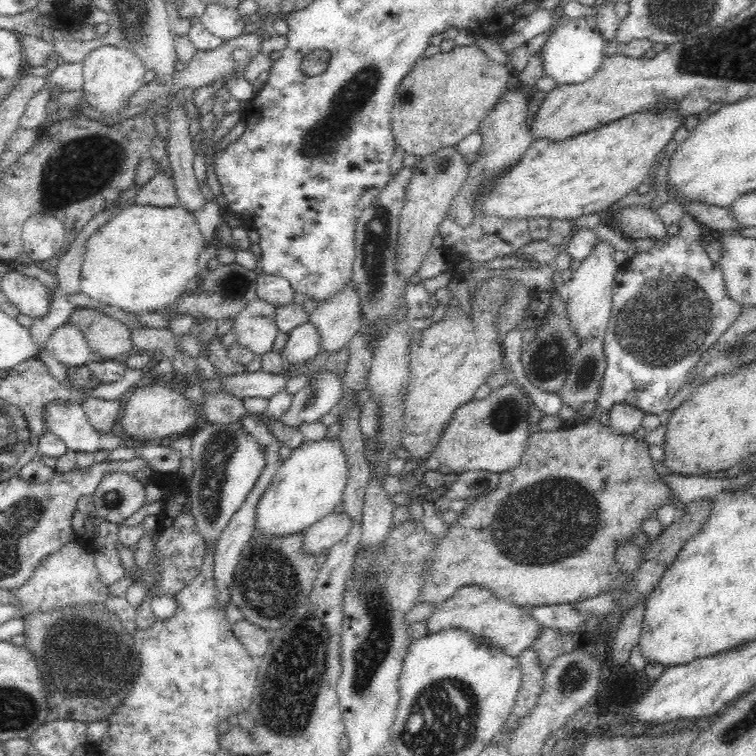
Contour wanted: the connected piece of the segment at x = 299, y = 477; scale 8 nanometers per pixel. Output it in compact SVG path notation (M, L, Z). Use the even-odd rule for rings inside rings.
M322 438L316 441L304 441L298 448L293 449L288 458L278 468L276 476L272 478L270 486L260 496L256 506L256 522L254 531L260 532L260 536L288 536L306 530L323 516L333 512L336 504L343 502L343 492L348 480L348 463L342 454L342 443L340 440Z

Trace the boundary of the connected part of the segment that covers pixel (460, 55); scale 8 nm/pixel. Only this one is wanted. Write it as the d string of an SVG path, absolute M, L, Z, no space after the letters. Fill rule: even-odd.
M474 43L468 46L456 45L449 52L440 51L430 57L420 57L396 90L391 110L391 127L395 141L406 153L418 158L436 152L439 148L457 145L468 134L478 131L484 117L494 108L502 94L508 91L506 82L508 69L488 57Z

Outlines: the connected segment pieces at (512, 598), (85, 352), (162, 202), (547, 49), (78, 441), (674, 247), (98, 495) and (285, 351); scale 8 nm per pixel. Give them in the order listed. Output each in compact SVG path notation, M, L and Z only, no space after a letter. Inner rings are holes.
M589 420L579 425L566 425L564 428L556 431L539 431L531 434L528 438L528 444L526 444L526 450L524 450L524 454L520 458L520 464L510 470L499 473L498 486L492 492L476 497L476 500L472 501L459 514L457 520L446 525L447 533L445 537L438 539L434 536L434 540L432 540L432 543L434 543L432 552L426 558L427 568L424 574L424 584L422 584L420 594L418 594L418 602L434 602L435 604L439 604L452 598L454 592L460 587L472 584L478 584L510 603L528 608L570 603L578 600L582 601L585 598L594 598L594 596L608 591L612 580L616 578L617 574L618 565L616 557L614 557L616 544L631 541L632 536L640 530L640 526L642 526L642 522L646 518L654 518L656 510L662 504L670 504L672 502L672 491L670 491L670 487L668 487L666 481L660 477L660 473L654 469L655 461L650 457L648 445L646 441L642 439L637 440L630 434L611 432L609 426L603 426L597 420Z
M74 324L56 328L45 345L45 351L67 368L88 364L91 354L88 341Z
M156 171L154 176L137 191L132 201L136 205L155 207L178 205L173 178L168 177L162 171Z
M582 14L577 19L568 19L557 27L546 39L540 50L544 74L551 76L558 84L578 84L592 78L602 64L604 39L597 29L596 19L590 14Z
M53 400L45 406L46 429L62 440L69 450L77 452L110 452L119 446L125 447L122 436L96 433L89 424L83 408L78 403Z
M688 212L682 216L680 220L678 234L668 237L664 240L656 240L654 246L646 251L637 252L632 258L624 261L615 270L615 284L613 287L613 302L612 302L612 316L610 316L610 322L608 324L607 336L603 340L604 355L606 355L606 370L604 370L603 381L599 390L599 397L596 399L597 411L607 412L610 408L614 408L616 404L626 403L634 408L639 408L645 414L658 414L660 415L664 411L668 411L668 403L670 399L680 390L686 376L690 374L696 364L701 360L701 357L708 351L716 342L720 335L728 331L728 328L732 327L732 324L738 319L738 316L742 313L743 308L740 304L737 304L732 298L729 297L725 282L723 279L723 272L719 263L712 261L708 257L708 253L702 245L700 245L700 238L706 237L713 239L715 234L712 230L707 229L700 221Z
M104 474L92 494L97 516L120 526L125 518L144 505L144 489L134 474Z
M309 321L289 331L286 346L280 351L285 364L307 363L320 353L320 333Z

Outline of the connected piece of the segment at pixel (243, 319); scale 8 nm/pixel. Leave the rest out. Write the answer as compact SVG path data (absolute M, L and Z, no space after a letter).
M256 298L234 318L232 330L236 334L236 341L256 356L273 351L273 342L278 334L274 318L276 307Z

